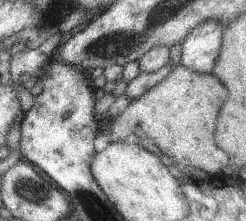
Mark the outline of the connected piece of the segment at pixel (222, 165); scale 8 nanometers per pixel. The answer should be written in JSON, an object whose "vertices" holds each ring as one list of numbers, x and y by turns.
{"vertices":[[182,65,171,67,166,78,129,100,126,108,110,120,110,141,147,139,161,154,172,158,181,170,198,168,210,176,226,172,228,155,213,141,216,116,228,92,211,74,198,74]]}

